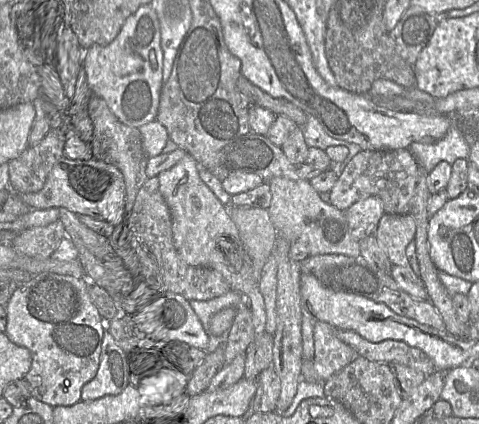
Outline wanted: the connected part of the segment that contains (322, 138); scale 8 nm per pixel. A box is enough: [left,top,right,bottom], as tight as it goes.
[301,115,362,177]

